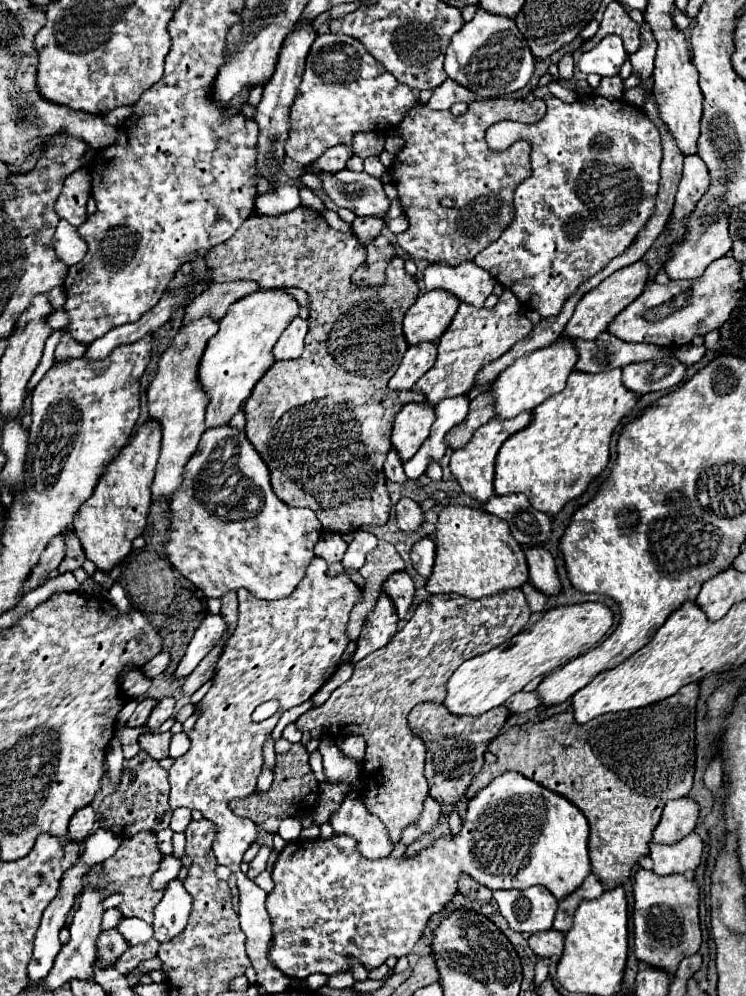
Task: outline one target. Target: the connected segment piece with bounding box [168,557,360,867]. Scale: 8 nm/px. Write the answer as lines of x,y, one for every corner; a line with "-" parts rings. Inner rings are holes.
314,557
312,565
308,565
306,569
304,579
286,599
262,601
252,597
252,593
248,593
246,589
238,591
238,607
240,607
238,627
220,655
216,673
212,677
212,689
198,703
200,719
196,721
194,729
188,733
192,747
186,755
178,757
168,771
172,785
170,809
178,807
196,809
204,815
204,819
214,823
216,837
212,849
220,865
228,867
236,863
240,867
244,853
256,839
256,823
250,819
236,817
230,811
228,801
234,797
246,797
256,789
256,779
262,771
262,761
264,761
262,745
276,727
280,713
308,701
334,675
334,671
342,663
342,653
348,647
348,637
346,637
348,613
354,607
354,603
360,599
360,591
358,585
352,583
344,573
338,577
328,577
326,569
328,569
326,561
-
268,699
276,699
280,703
280,711
262,723
254,723
252,711

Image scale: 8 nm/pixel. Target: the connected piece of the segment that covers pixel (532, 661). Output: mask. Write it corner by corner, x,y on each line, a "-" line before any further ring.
604,603
560,605
546,611
542,619
520,631
508,643
464,661
448,681
446,709
454,715
482,715
492,707
506,703
534,677
544,677
564,667
574,657
594,649
610,631
612,623
614,615

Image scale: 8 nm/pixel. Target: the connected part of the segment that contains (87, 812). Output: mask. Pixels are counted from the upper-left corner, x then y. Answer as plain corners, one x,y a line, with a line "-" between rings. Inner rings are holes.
88,805
80,811
76,811
70,819
70,825
68,825
68,833
74,841
84,841
84,837
88,837
88,833
92,831
94,827
94,821
96,821
96,813
94,809

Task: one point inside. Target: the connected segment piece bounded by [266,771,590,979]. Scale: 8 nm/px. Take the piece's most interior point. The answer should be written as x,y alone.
330,903

